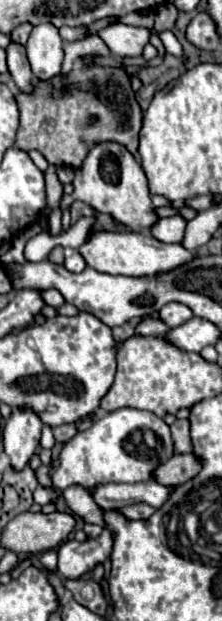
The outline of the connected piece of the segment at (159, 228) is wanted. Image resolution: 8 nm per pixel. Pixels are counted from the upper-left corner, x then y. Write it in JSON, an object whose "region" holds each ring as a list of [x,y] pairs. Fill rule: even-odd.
{"region":[[[173,215],[173,217],[167,217],[167,219],[159,219],[151,227],[151,235],[155,239],[163,241],[163,243],[181,243],[185,225],[187,225],[187,221],[183,219],[183,215]]]}

